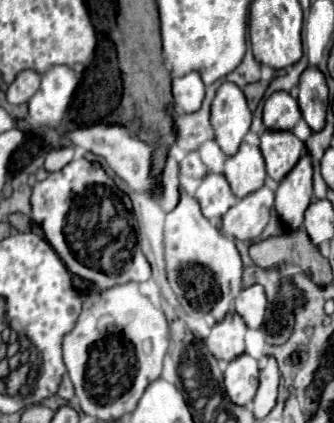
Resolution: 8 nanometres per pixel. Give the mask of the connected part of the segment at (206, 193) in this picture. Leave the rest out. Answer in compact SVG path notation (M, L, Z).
M208 173L204 177L204 181L196 189L194 197L198 199L200 209L208 219L220 219L236 203L236 197L234 197L226 177L214 175L214 173Z

